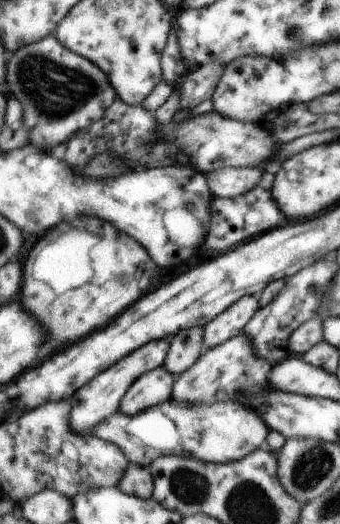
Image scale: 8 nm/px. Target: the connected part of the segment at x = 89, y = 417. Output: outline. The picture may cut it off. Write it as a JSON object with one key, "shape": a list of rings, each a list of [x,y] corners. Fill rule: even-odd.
{"shape":[[[164,339],[154,341],[143,346],[132,356],[120,360],[116,366],[88,382],[84,390],[78,390],[78,394],[72,398],[72,428],[78,434],[94,435],[95,428],[104,421],[107,421],[112,415],[115,415],[121,408],[124,395],[131,389],[131,386],[139,380],[143,374],[164,367],[167,361],[168,350],[172,350],[172,340]]]}

